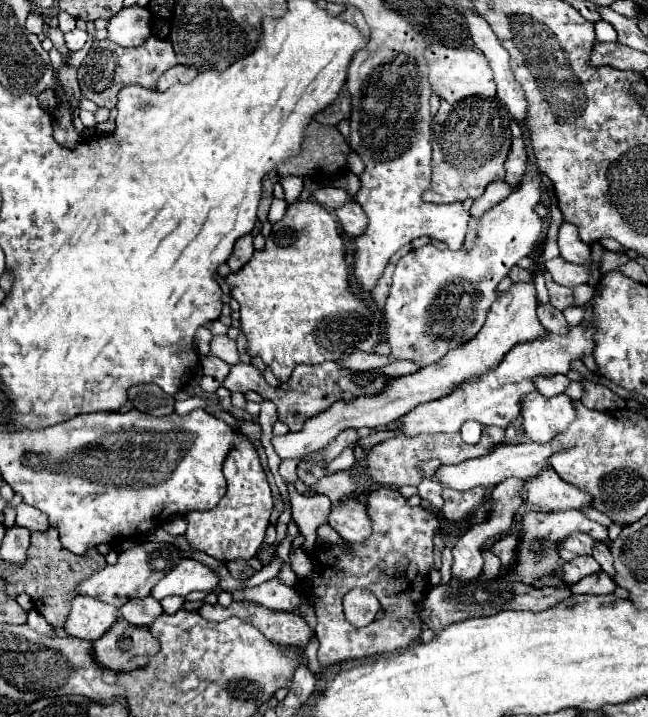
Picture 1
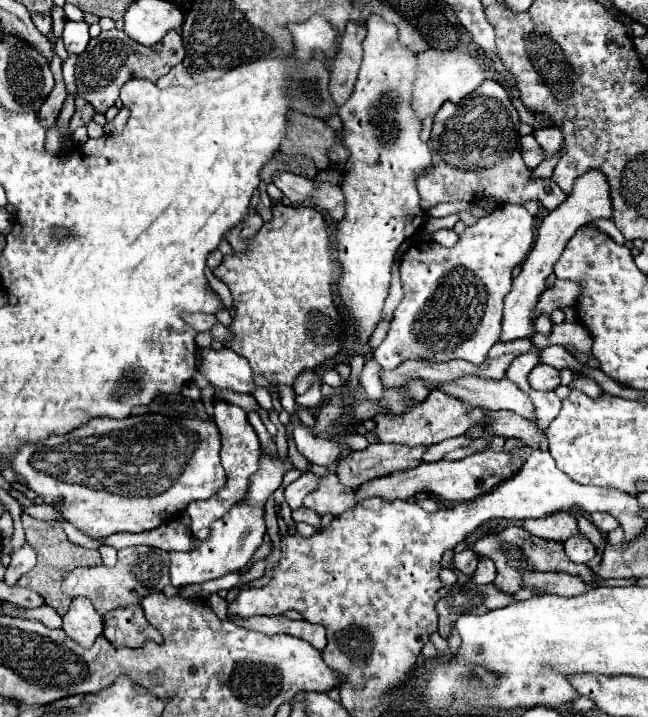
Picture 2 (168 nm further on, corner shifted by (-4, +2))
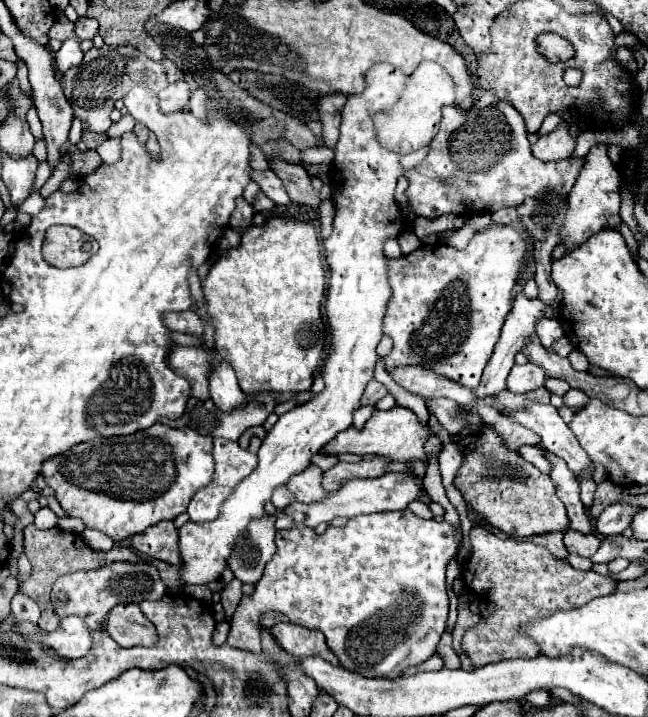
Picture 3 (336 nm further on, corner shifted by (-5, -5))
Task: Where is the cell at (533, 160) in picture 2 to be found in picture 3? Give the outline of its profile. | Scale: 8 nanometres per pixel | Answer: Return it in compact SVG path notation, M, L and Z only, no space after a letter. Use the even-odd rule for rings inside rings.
M562 122L554 132L548 136L542 136L532 144L532 156L542 162L560 162L564 158L570 158L576 142L568 134L568 122Z

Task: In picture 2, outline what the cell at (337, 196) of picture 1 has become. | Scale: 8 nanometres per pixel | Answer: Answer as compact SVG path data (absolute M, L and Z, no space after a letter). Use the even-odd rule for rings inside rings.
M277 171L273 175L273 183L281 193L293 203L293 205L303 205L309 201L311 193L315 191L315 181L307 177L299 177L289 171Z

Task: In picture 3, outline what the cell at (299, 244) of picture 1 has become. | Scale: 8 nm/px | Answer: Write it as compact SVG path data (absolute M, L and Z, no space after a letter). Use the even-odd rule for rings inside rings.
M270 218L262 226L248 228L240 246L228 250L210 268L202 290L214 320L216 354L236 370L246 394L310 390L326 348L320 312L324 288L318 232L310 222L296 218Z

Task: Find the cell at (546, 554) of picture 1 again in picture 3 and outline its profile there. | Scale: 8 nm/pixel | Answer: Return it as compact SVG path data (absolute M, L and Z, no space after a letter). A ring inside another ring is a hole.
M610 504L604 508L604 512L596 520L596 530L602 536L618 536L622 534L632 520L632 508L630 504Z

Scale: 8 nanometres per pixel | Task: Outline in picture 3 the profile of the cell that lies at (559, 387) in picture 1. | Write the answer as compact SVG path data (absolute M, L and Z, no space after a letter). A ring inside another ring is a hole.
M528 362L524 366L514 364L512 366L512 374L508 376L508 390L516 392L516 394L524 394L524 392L532 392L542 388L546 382L546 374L544 370L540 370L540 366Z

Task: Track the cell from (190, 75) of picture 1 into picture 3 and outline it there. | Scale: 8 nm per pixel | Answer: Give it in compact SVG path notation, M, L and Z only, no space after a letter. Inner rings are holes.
M178 80L170 86L166 86L162 92L158 92L158 98L160 98L160 110L162 112L182 110L190 98L190 86L186 80Z

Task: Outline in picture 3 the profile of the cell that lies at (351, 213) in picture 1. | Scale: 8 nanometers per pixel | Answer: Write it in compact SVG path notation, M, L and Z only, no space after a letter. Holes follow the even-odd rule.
M272 158L268 160L270 162L270 168L280 176L284 178L284 184L286 184L286 190L288 190L288 196L292 196L292 202L296 204L304 204L304 206L310 206L314 210L318 210L322 206L322 198L320 198L320 192L316 192L312 188L312 180L308 176L308 172L302 168L302 166L296 166L296 164L288 164L284 162L282 158Z

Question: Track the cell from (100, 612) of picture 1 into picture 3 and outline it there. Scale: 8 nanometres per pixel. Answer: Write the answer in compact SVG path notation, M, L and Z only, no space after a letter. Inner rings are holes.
M76 616L62 618L58 630L54 630L54 632L34 630L32 622L22 622L22 624L16 624L14 628L18 632L22 632L24 636L30 636L30 638L54 648L56 654L62 658L82 658L92 648L92 636L90 636L88 624Z

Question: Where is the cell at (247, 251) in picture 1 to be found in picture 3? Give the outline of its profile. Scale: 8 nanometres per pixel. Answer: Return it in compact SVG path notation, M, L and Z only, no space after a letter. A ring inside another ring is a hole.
M238 198L236 200L236 210L228 222L230 228L234 230L248 230L252 226L252 218L254 218L254 208L244 200L244 198Z

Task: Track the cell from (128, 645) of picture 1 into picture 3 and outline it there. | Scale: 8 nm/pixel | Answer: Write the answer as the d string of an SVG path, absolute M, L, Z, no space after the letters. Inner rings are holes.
M138 604L114 606L108 614L106 630L112 640L124 648L154 646L158 642L158 632L154 624L142 614Z

